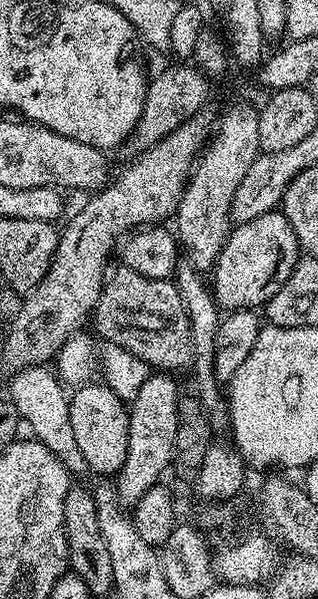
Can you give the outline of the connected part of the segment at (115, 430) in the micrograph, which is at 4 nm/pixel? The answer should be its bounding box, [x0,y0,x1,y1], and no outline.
[68,381,128,477]

